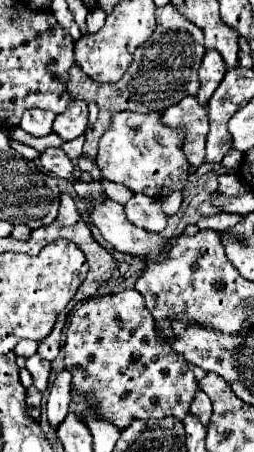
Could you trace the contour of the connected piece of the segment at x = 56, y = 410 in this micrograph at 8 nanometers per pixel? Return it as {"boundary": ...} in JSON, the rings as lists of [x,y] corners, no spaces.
{"boundary":[[[61,371],[55,377],[47,399],[47,419],[51,429],[57,429],[63,423],[63,419],[69,413],[69,403],[71,403],[71,373]]]}

